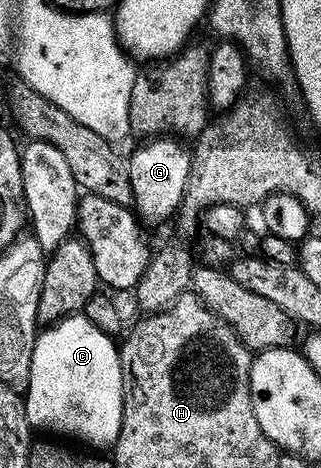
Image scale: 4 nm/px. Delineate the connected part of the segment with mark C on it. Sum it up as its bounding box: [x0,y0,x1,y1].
[24,314,122,449]

